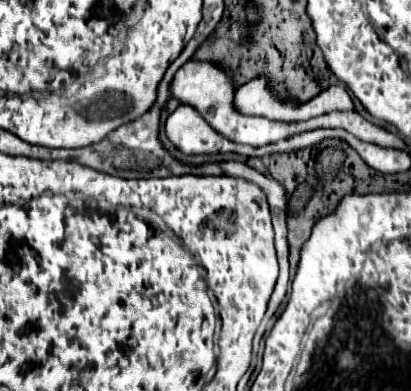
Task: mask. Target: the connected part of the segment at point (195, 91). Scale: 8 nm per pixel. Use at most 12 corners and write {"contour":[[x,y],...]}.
{"contour":[[187,61],[171,97],[195,107],[229,141],[263,147],[309,131],[233,109],[217,65]]}

